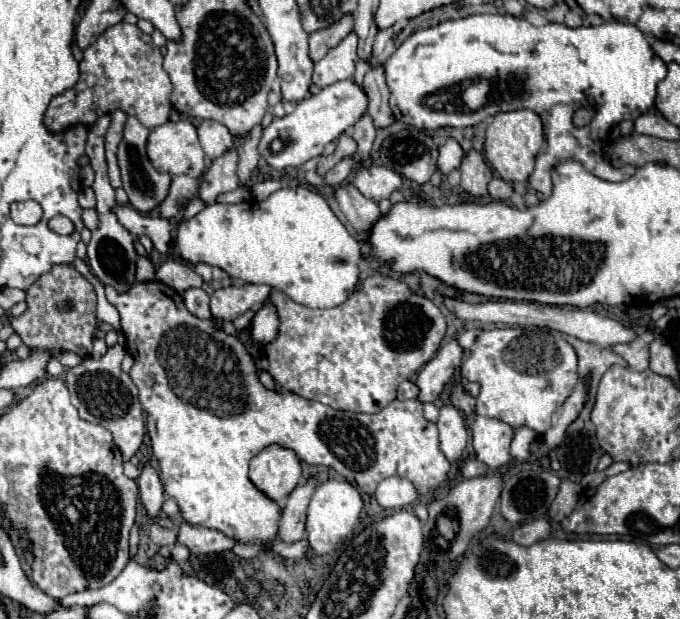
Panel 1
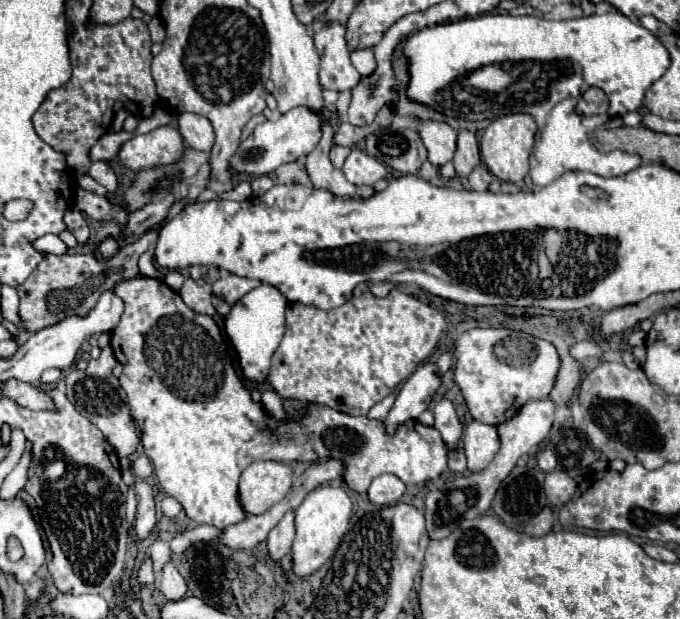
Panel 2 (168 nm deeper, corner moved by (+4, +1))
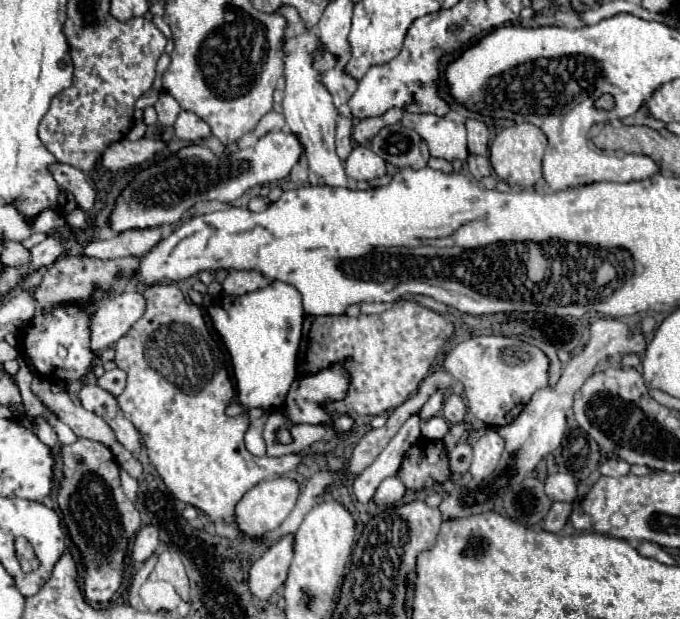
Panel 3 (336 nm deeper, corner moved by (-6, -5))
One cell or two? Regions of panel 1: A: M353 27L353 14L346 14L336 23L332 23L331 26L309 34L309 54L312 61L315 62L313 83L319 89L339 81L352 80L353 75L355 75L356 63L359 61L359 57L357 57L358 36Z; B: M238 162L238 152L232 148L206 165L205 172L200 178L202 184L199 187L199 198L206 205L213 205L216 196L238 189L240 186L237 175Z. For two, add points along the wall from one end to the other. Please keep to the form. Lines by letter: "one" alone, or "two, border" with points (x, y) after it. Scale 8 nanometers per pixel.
A: two, border (353, 30), (350, 30), (315, 62)
B: one

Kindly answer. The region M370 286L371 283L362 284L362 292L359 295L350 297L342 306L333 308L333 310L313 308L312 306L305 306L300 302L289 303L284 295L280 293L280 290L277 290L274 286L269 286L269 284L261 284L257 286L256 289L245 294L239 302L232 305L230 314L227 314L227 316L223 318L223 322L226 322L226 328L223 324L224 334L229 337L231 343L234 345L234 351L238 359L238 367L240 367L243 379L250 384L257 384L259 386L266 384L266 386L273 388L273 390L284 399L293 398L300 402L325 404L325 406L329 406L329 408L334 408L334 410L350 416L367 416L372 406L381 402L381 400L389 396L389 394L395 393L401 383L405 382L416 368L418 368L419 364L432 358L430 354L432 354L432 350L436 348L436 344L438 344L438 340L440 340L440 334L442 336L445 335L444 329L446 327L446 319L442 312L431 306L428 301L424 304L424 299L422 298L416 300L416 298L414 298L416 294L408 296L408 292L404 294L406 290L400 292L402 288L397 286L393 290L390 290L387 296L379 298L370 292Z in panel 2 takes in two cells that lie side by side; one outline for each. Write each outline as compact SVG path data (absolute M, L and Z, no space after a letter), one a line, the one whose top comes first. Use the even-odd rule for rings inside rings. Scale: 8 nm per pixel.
M371 283L362 284L362 292L359 295L350 297L342 306L333 308L333 310L313 308L312 306L305 306L300 302L287 304L285 308L285 334L284 337L282 337L280 345L278 345L278 348L272 355L269 374L265 381L266 386L273 388L273 390L284 399L293 398L300 402L325 404L325 406L329 406L329 408L334 408L334 410L338 410L338 412L343 412L343 414L350 416L367 416L372 406L381 402L381 400L389 396L389 394L395 393L401 383L405 382L416 368L418 368L419 364L423 363L423 361L430 360L430 358L432 358L430 354L432 354L432 350L436 348L436 344L438 344L438 340L440 340L440 334L442 336L445 335L446 319L442 312L431 306L428 301L424 304L424 299L422 298L416 300L416 298L414 298L416 294L408 296L408 292L404 294L406 290L400 292L402 288L398 286L390 290L389 294L383 298L374 296L374 294L370 292L370 286Z
M261 284L256 289L245 294L243 298L232 305L230 314L223 318L225 336L234 345L241 375L246 382L262 386L269 374L271 358L285 334L285 308L289 301L280 290Z

